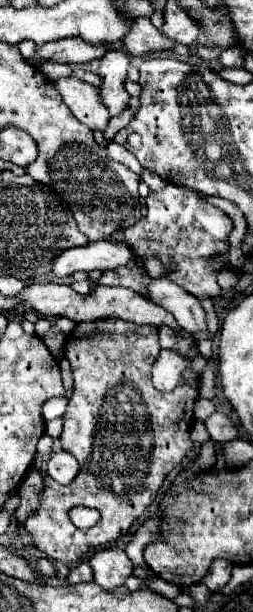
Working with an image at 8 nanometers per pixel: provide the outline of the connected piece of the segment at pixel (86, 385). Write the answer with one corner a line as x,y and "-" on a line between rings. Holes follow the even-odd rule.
98,319
98,321
82,321
76,323
74,331
66,337
64,355
72,365
74,373
74,391
68,401
68,409
62,415
64,431
62,431
62,447
78,457
80,473
76,479
62,487
56,485
50,477
44,481
42,505
30,515
24,523
26,531
32,535
34,545
46,553
50,559
60,563
74,563
84,553
108,545
122,535
126,535
132,523
150,507
158,489
166,481
166,477
190,457
194,451
194,443
190,439
190,425
194,421
194,401
196,391
156,391
152,385
150,369
160,355
158,343
158,327
156,325
136,325
122,319
-
78,505
88,505
100,511
100,521
90,529
78,529
70,523
68,511

